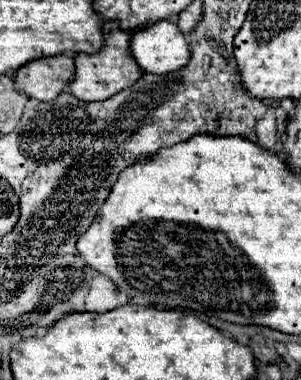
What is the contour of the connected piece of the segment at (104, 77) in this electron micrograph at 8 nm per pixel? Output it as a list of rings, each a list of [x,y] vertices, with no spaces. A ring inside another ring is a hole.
[[[119,28],[115,32],[105,34],[105,44],[103,44],[101,52],[97,52],[97,54],[79,54],[75,58],[77,76],[75,76],[75,82],[69,86],[71,92],[75,94],[75,98],[79,98],[83,102],[107,100],[113,94],[121,92],[123,88],[133,86],[143,76],[143,70],[139,68],[139,64],[131,56],[129,44],[131,44],[131,34]]]

